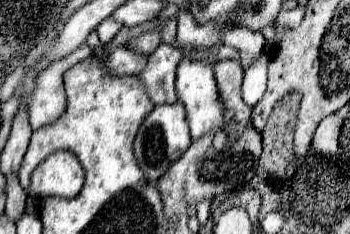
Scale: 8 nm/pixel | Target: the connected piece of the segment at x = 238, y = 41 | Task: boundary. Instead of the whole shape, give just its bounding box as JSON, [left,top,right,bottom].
[223,29,265,69]

